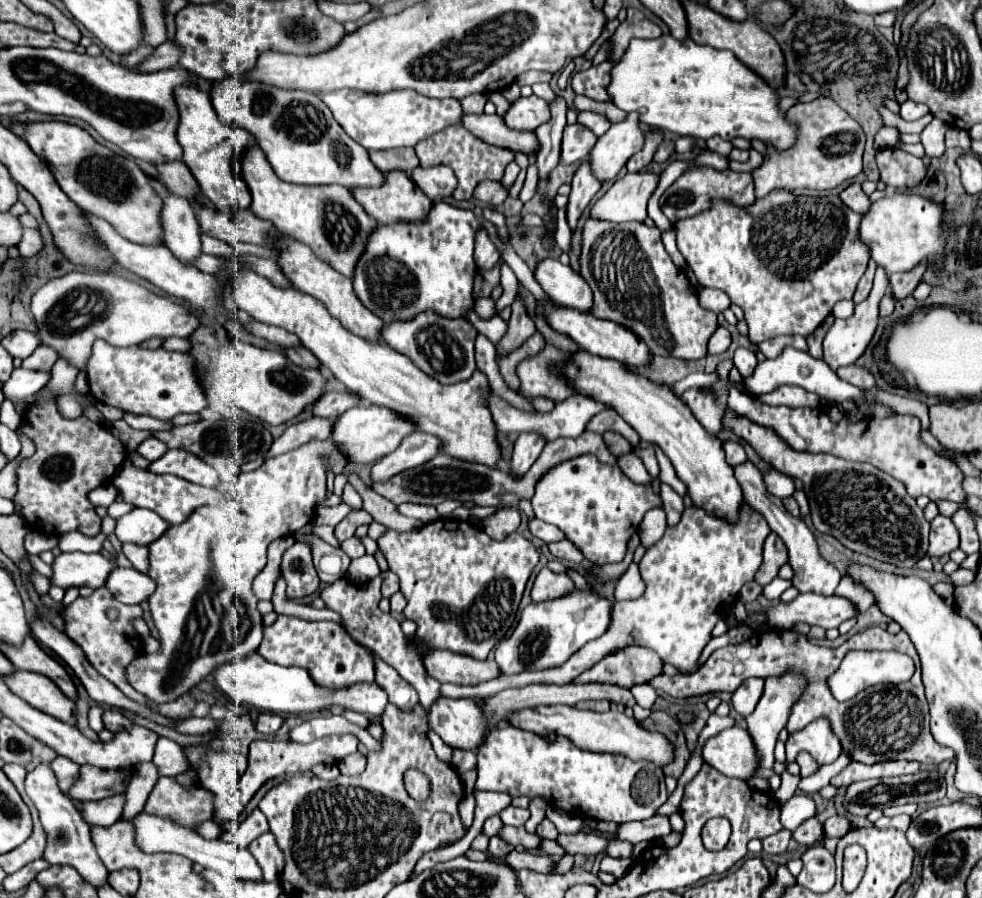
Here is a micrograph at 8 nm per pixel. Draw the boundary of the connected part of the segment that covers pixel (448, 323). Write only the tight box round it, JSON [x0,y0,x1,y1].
[380,311,478,385]

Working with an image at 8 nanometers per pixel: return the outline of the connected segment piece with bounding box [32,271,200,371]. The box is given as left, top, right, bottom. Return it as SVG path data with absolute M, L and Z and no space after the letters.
M72 271L50 279L32 297L32 315L40 341L52 345L60 357L68 359L80 371L84 371L96 339L104 339L116 347L130 347L150 337L190 337L200 327L198 317L188 307L156 295L116 271Z

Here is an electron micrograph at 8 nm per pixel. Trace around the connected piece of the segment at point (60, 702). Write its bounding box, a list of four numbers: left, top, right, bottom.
[2,671,76,725]

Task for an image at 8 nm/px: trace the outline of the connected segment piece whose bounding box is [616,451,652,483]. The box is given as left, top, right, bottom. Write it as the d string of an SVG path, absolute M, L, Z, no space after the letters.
M632 451L632 453L626 453L626 455L620 455L618 459L618 467L622 469L622 473L632 479L634 483L650 483L652 477L648 475L642 459Z

